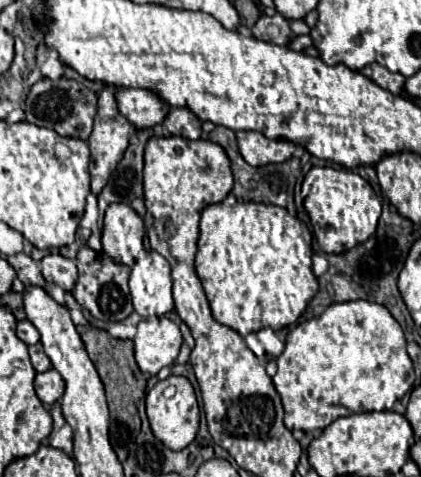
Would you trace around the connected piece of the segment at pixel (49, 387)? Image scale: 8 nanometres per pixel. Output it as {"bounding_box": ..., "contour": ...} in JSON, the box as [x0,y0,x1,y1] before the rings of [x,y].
{"bounding_box":[35,370,65,406],"contour":[[[47,370],[35,376],[35,392],[43,404],[51,406],[53,402],[57,402],[63,396],[63,390],[65,382],[57,370]]]}

